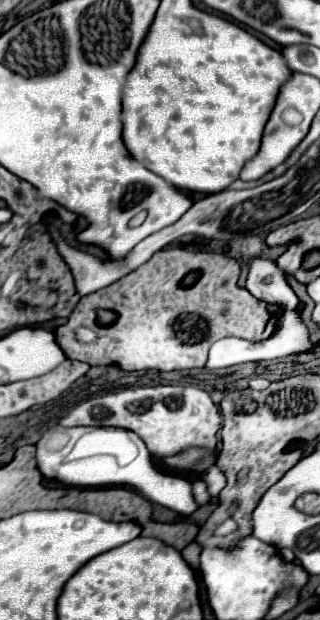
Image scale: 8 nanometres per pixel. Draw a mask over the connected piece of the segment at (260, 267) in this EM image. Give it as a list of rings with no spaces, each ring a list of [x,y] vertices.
[[[256,257],[250,263],[246,289],[254,297],[258,297],[260,301],[274,303],[274,305],[284,305],[288,309],[298,307],[298,297],[294,295],[294,291],[286,283],[284,271],[276,263],[272,263],[268,259]]]

